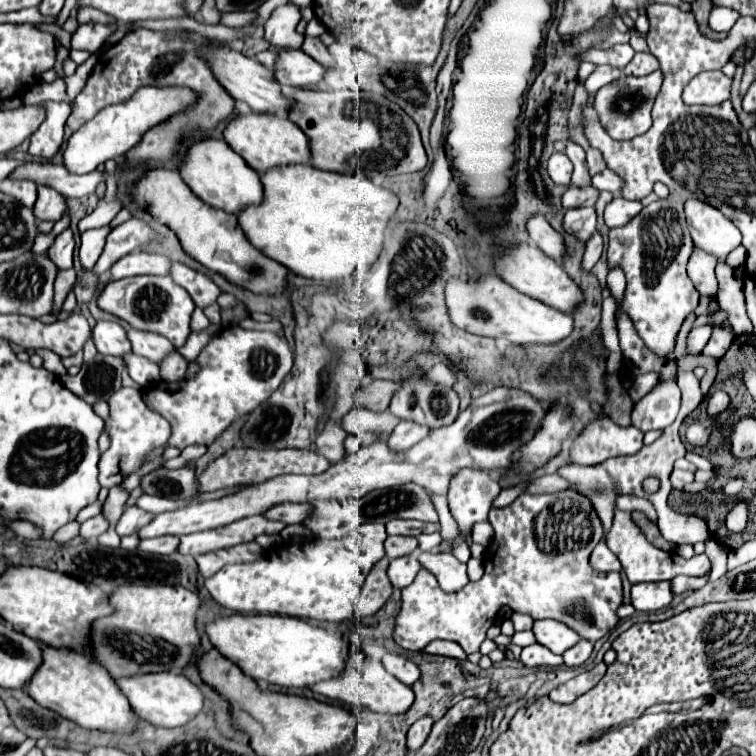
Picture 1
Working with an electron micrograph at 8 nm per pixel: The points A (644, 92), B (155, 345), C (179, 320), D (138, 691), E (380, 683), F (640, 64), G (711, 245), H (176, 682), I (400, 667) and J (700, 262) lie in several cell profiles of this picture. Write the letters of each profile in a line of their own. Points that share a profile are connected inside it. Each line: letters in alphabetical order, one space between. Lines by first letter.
A
B
C
D H
E
F
G
I
J

